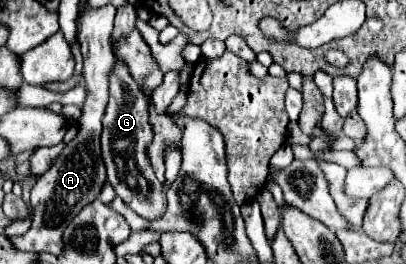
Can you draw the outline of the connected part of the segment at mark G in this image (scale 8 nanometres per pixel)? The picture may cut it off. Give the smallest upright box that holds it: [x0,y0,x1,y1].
[102,61,166,219]

